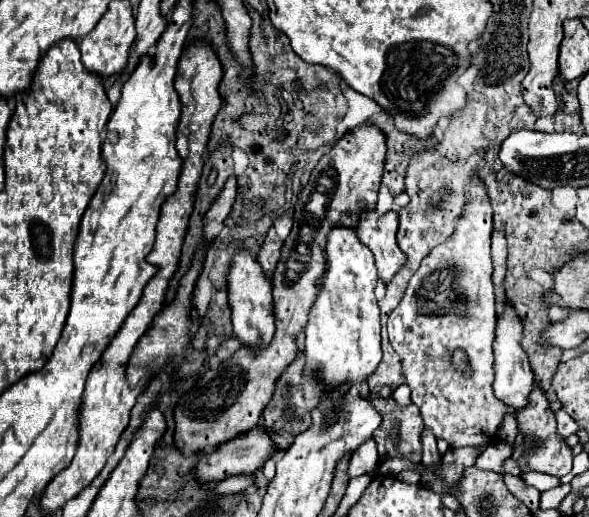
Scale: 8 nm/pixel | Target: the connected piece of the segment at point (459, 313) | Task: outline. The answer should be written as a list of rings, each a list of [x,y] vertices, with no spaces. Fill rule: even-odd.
[[[472,176],[468,186],[466,186],[466,194],[468,194],[468,202],[466,202],[466,210],[464,214],[458,218],[456,222],[456,232],[452,234],[452,238],[448,238],[444,244],[436,246],[424,260],[422,260],[422,266],[418,268],[418,272],[412,276],[408,288],[406,288],[406,294],[402,298],[402,302],[390,312],[388,316],[388,336],[390,336],[390,342],[392,342],[392,348],[402,356],[402,370],[404,370],[404,376],[406,376],[406,384],[412,388],[412,402],[420,408],[420,414],[422,414],[422,420],[424,420],[424,426],[430,428],[434,432],[436,438],[442,438],[450,444],[450,448],[464,448],[464,446],[476,446],[480,450],[484,450],[488,444],[492,444],[498,436],[498,430],[500,430],[500,424],[504,420],[504,414],[506,414],[506,406],[504,402],[498,402],[498,398],[494,396],[492,392],[492,382],[494,382],[494,354],[492,354],[492,342],[494,342],[494,330],[496,330],[496,306],[494,306],[494,284],[492,284],[492,258],[490,258],[490,236],[492,236],[492,206],[490,206],[490,200],[488,200],[488,194],[486,194],[486,188],[484,184]],[[448,268],[458,268],[458,296],[454,294],[452,290],[452,282],[454,282],[454,270],[448,270]],[[446,350],[464,350],[466,358],[468,358],[468,364],[470,364],[470,370],[472,372],[458,372],[454,366],[452,366],[452,358]]]

